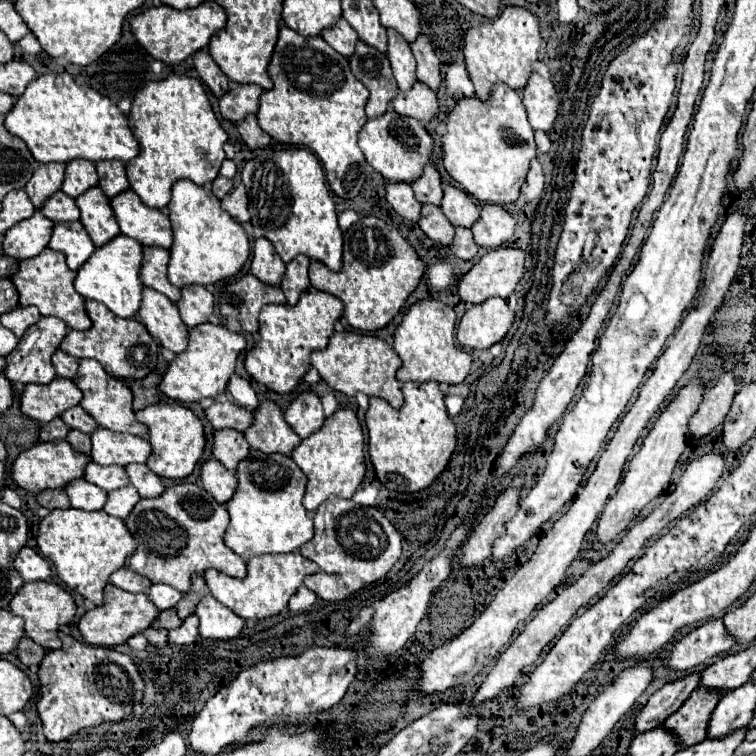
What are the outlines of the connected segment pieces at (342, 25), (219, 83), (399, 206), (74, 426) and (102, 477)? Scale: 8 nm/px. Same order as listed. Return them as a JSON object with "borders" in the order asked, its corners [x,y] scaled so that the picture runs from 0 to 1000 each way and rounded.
{"borders":[[[[450,24],[444,32],[439,32],[439,37],[431,37],[423,45],[444,69],[450,69],[452,74],[463,74],[468,69],[468,58],[474,53],[471,40],[466,40],[466,34]]],[[[267,63],[265,69],[257,69],[257,90],[259,95],[265,98],[267,108],[283,122],[283,127],[294,127],[296,122],[302,122],[304,111],[302,111],[302,103],[296,101],[296,95],[291,95],[291,90],[286,87],[286,82],[278,77],[275,66]]],[[[511,241],[511,265],[519,270],[519,275],[545,291],[545,294],[553,294],[556,288],[556,267],[548,262],[548,254],[542,249],[542,243],[519,243],[519,241]]],[[[95,537],[90,540],[90,545],[82,545],[79,550],[85,556],[85,561],[90,561],[93,569],[106,569],[111,574],[119,574],[130,561],[124,558],[124,553],[108,540],[108,537]]],[[[116,611],[111,619],[111,635],[132,643],[135,648],[153,648],[161,643],[169,643],[169,630],[164,624],[164,619],[143,619],[143,616],[132,616],[127,611]]]]}

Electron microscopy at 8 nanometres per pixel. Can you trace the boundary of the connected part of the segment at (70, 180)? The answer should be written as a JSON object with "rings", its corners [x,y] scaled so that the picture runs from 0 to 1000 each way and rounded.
{"rings":[[[95,212],[95,217],[87,217],[82,254],[87,254],[93,262],[106,259],[111,251],[127,243],[130,233],[124,217],[116,217],[116,212]]]}

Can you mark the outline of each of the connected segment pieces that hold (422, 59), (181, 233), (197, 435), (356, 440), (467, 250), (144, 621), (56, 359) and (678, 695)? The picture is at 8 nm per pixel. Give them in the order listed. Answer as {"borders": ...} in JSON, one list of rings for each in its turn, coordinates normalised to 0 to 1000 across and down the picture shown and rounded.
{"borders":[[[[556,45],[542,58],[548,77],[550,77],[550,101],[556,108],[569,114],[571,119],[579,119],[585,101],[582,101],[582,79],[574,71],[574,63],[569,58],[569,50],[563,45]]],[[[233,238],[222,270],[230,320],[225,328],[222,370],[241,381],[246,376],[283,376],[317,360],[331,339],[331,320],[320,299],[291,272],[291,265],[272,249],[249,238]]],[[[235,532],[198,534],[180,545],[180,556],[196,563],[196,577],[198,577],[196,582],[201,587],[201,603],[196,603],[193,614],[204,627],[214,632],[246,632],[249,627],[254,627],[259,611],[267,603],[272,582],[270,582],[267,558],[251,540]]],[[[447,540],[437,553],[429,556],[426,566],[407,579],[402,579],[389,595],[386,608],[407,630],[407,643],[402,653],[402,672],[418,677],[418,672],[439,653],[450,659],[466,659],[481,635],[481,574],[471,545],[463,540]]],[[[603,299],[603,312],[593,328],[598,331],[601,339],[606,339],[611,344],[622,344],[632,333],[632,325],[624,315],[624,307],[619,302],[608,302],[608,299]]],[[[140,772],[138,799],[111,812],[103,823],[103,833],[108,839],[108,847],[119,854],[156,854],[156,852],[164,852],[172,841],[196,831],[209,812],[212,807],[196,794],[193,786],[169,786],[153,778],[151,772]]],[[[74,463],[69,468],[69,484],[74,487],[74,495],[77,497],[85,497],[85,500],[98,500],[101,497],[101,489],[103,489],[103,476],[98,476],[98,471],[82,466],[82,463]]],[[[910,892],[899,899],[884,902],[870,915],[865,915],[841,950],[841,971],[862,966],[873,960],[884,947],[889,947],[915,918],[915,913],[921,910],[921,899],[926,899],[926,892]]]]}

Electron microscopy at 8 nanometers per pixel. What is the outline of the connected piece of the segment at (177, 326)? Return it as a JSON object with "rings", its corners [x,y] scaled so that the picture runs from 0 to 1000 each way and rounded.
{"rings":[[[190,381],[183,423],[217,460],[228,463],[230,468],[238,468],[246,460],[249,431],[238,423],[233,402],[217,389]]]}

